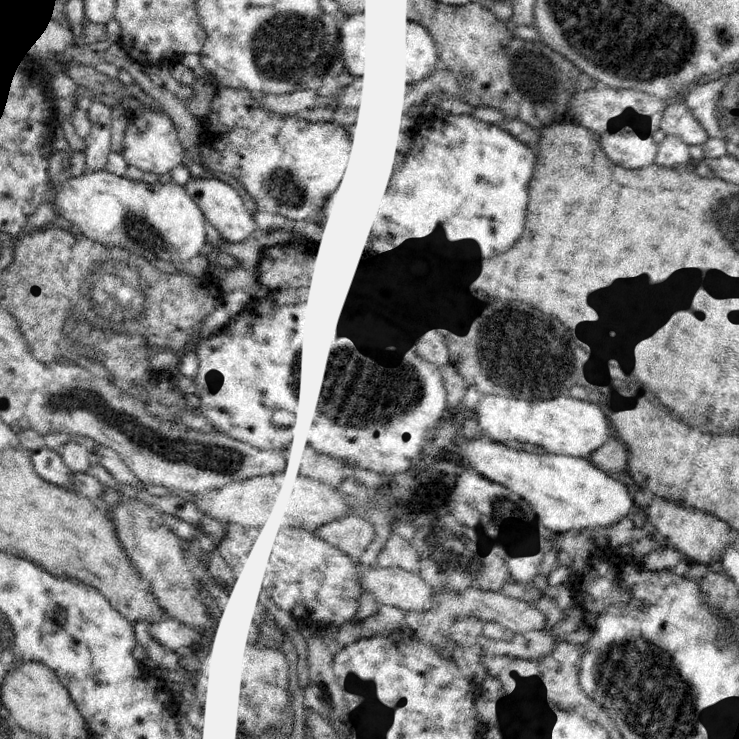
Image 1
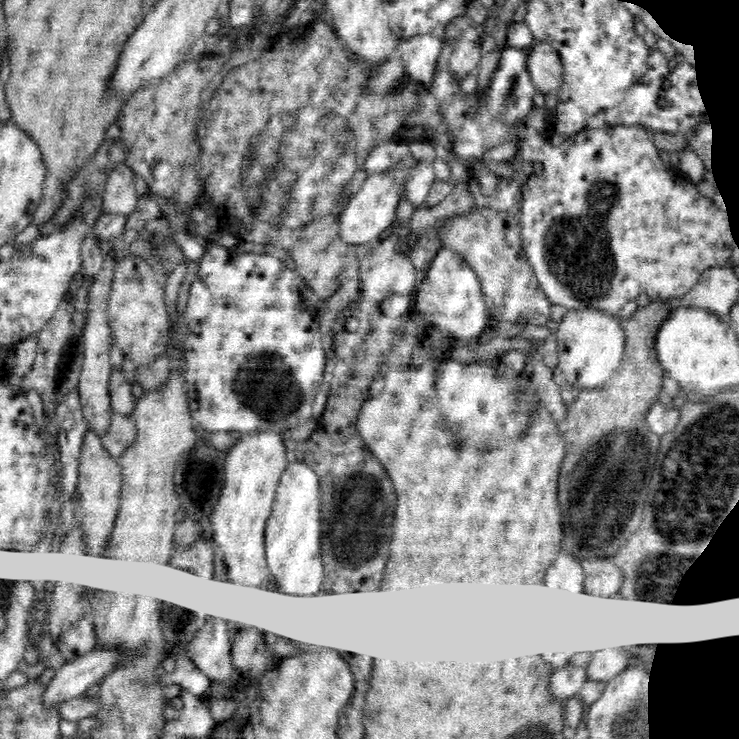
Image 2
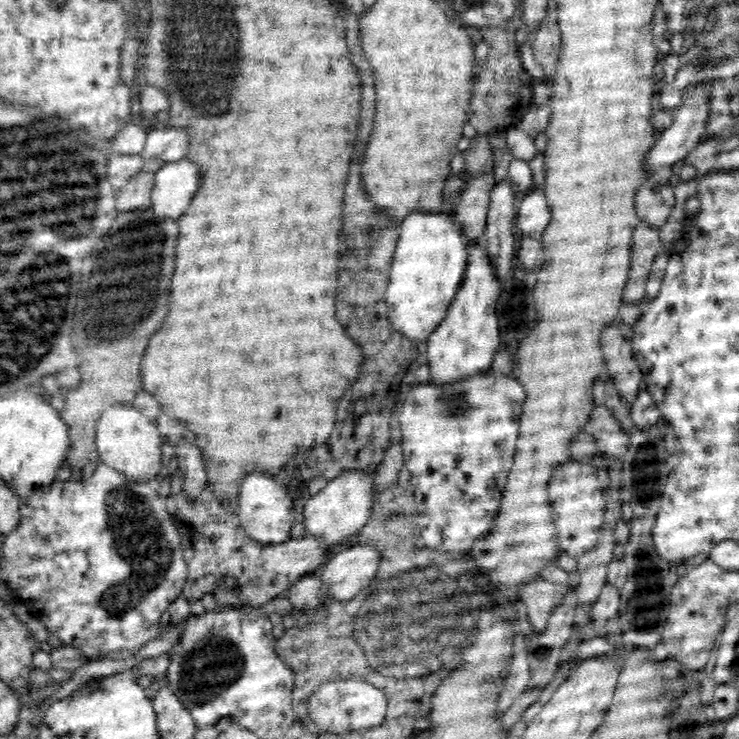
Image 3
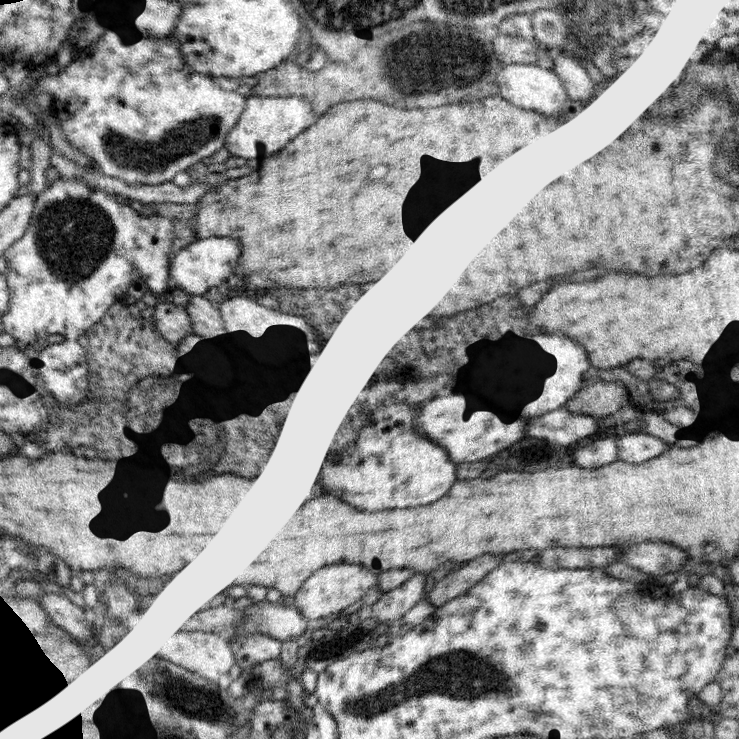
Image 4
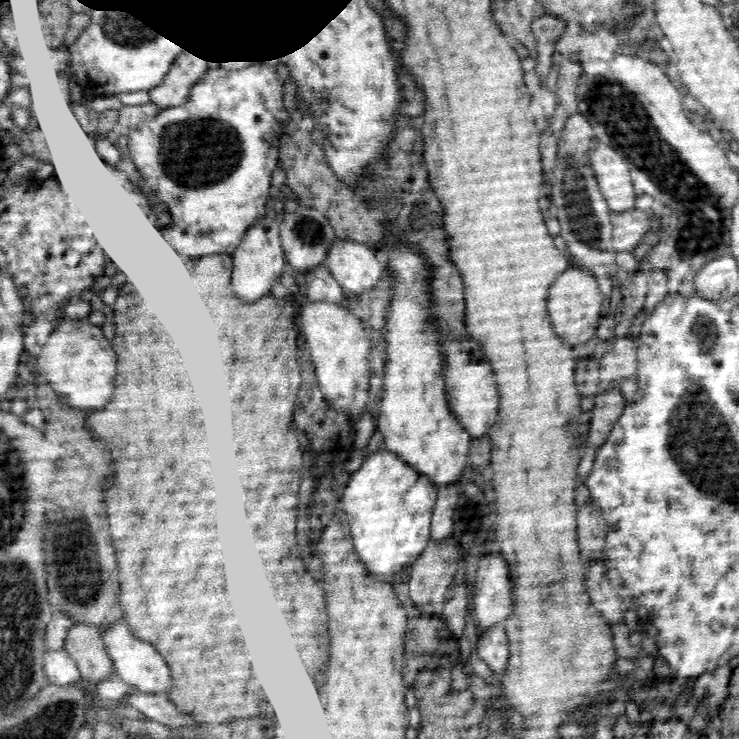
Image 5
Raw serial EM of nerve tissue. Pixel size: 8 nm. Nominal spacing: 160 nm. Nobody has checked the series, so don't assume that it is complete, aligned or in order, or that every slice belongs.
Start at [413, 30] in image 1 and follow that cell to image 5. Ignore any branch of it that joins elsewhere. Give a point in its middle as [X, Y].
[77, 363]

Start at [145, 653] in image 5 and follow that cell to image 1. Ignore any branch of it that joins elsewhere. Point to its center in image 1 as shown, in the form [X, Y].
[634, 150]

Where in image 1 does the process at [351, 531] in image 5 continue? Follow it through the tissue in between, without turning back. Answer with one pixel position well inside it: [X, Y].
[568, 425]

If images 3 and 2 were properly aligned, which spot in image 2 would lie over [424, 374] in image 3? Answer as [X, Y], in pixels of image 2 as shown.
[294, 422]

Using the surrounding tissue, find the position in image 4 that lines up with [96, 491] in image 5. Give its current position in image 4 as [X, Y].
[397, 97]

